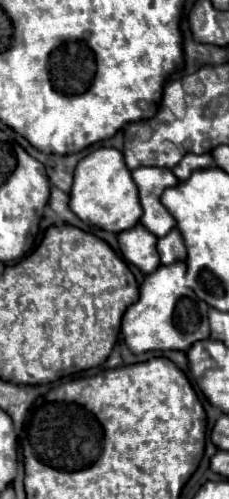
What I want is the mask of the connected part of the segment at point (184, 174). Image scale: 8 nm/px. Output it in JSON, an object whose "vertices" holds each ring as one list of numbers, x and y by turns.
{"vertices":[[187,153,179,165,175,165,171,171,175,173,175,177,179,181,185,181,193,171,199,171,199,169,209,169,213,167,213,157,209,153,205,155,195,155,195,153]]}

